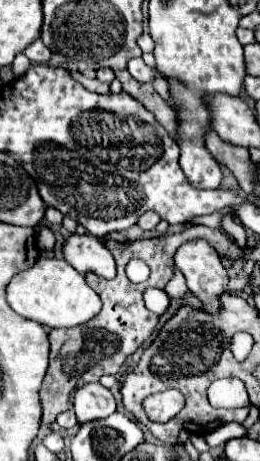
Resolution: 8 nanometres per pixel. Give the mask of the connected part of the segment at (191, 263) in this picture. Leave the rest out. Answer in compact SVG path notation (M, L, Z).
M206 240L184 242L174 256L176 266L186 276L188 288L202 300L202 308L216 312L218 296L226 292L228 272L220 264L218 252Z

